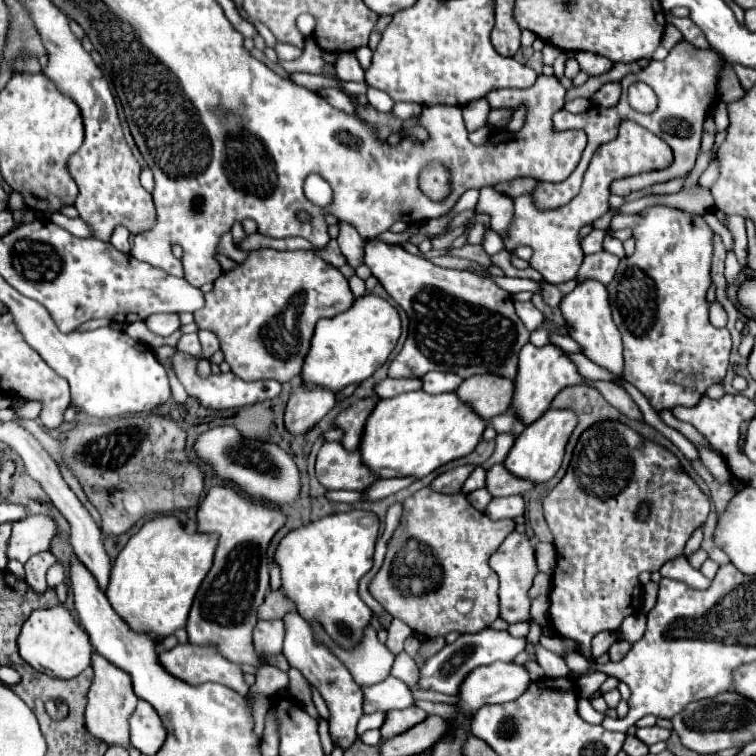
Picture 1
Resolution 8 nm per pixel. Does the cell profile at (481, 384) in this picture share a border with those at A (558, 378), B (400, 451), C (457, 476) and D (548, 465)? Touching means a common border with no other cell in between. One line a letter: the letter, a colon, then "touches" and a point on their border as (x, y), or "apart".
A: touches (513, 394)
B: touches (471, 406)
C: apart
D: apart

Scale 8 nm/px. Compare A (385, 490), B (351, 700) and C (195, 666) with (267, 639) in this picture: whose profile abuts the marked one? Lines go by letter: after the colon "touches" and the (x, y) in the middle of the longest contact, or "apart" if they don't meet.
A: apart
B: touches (284, 635)
C: apart

